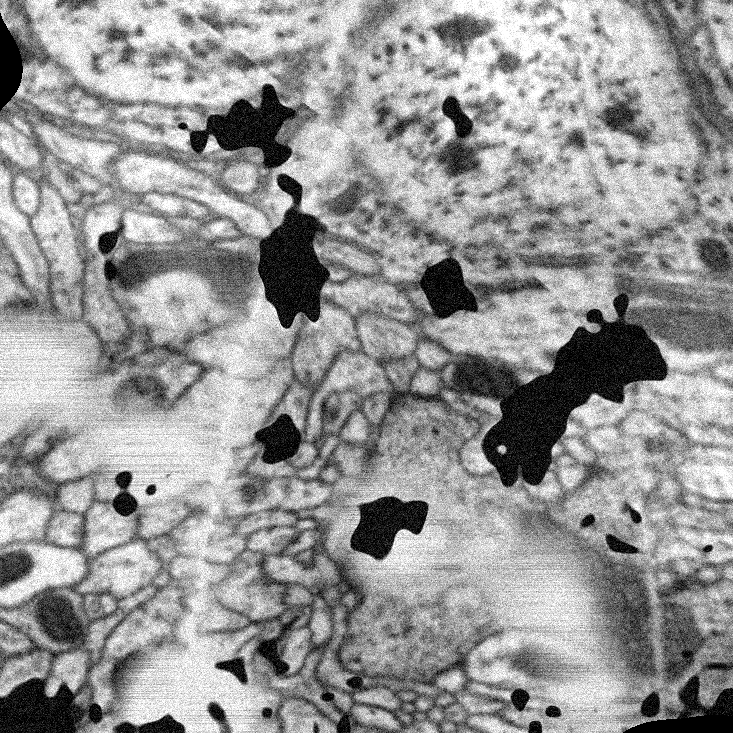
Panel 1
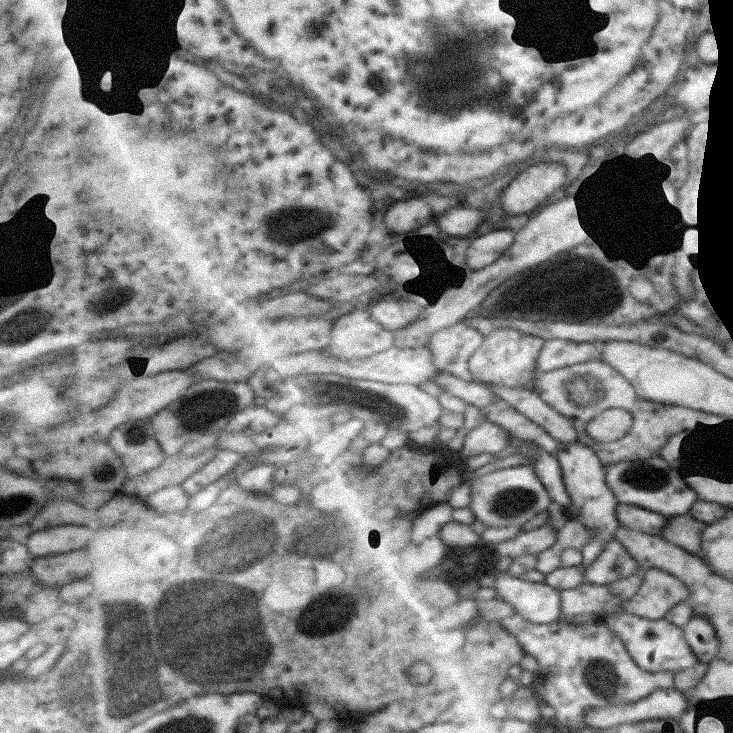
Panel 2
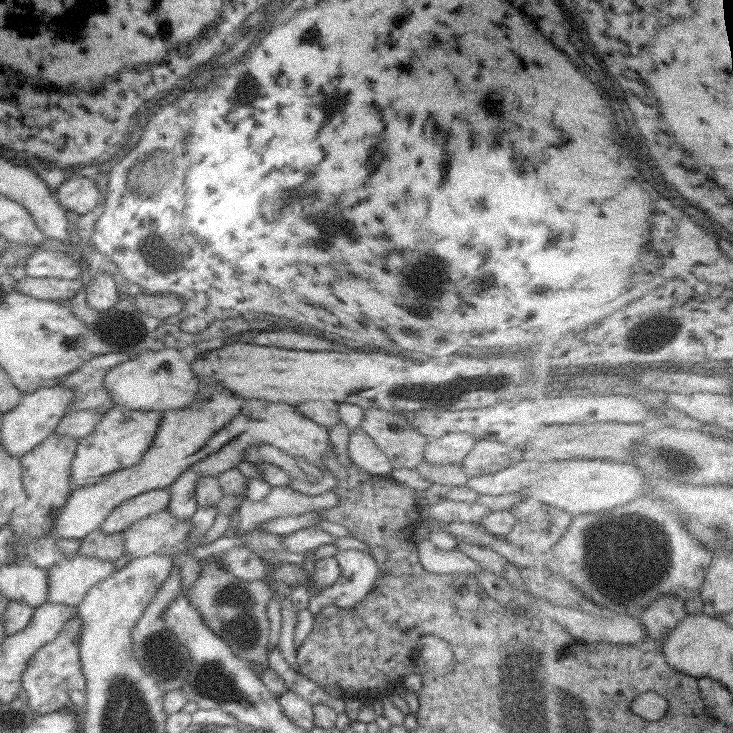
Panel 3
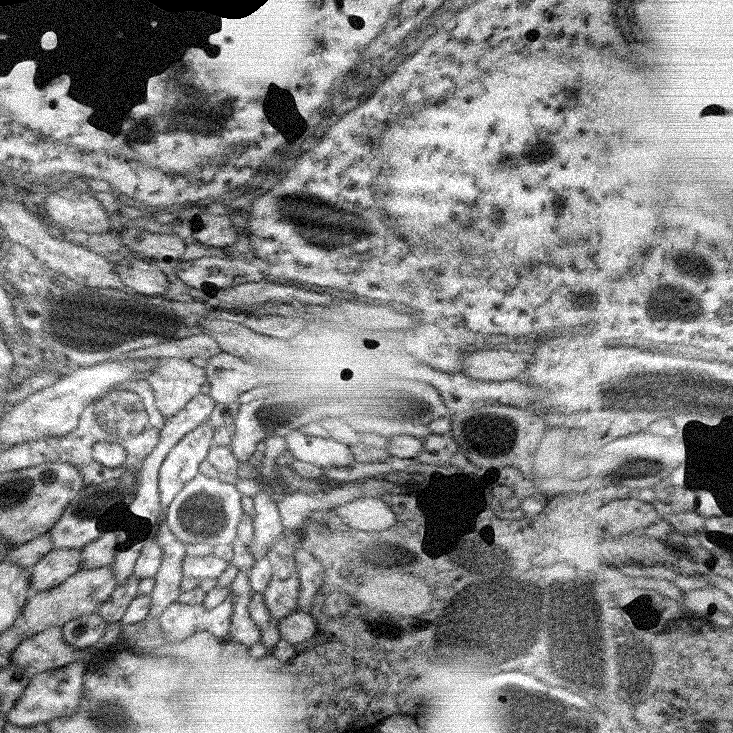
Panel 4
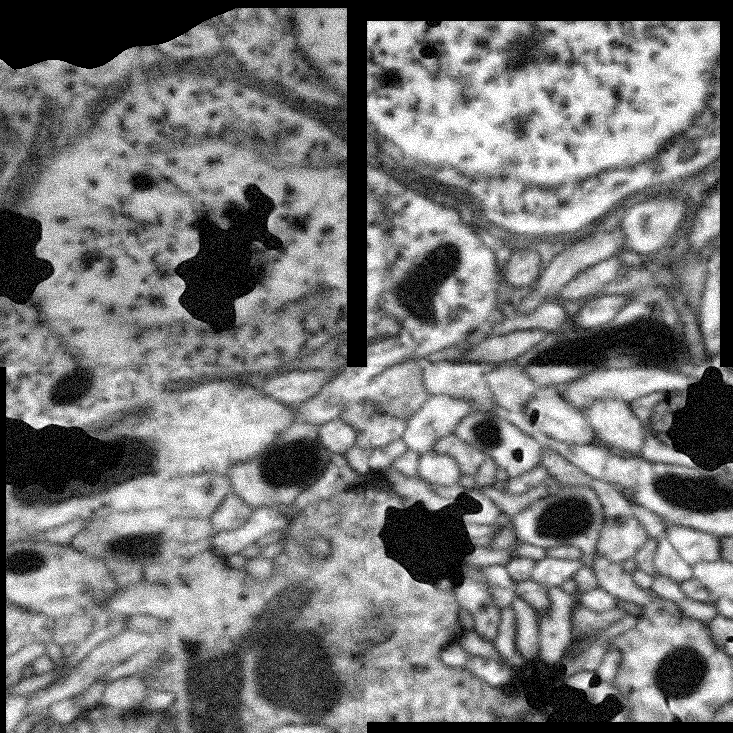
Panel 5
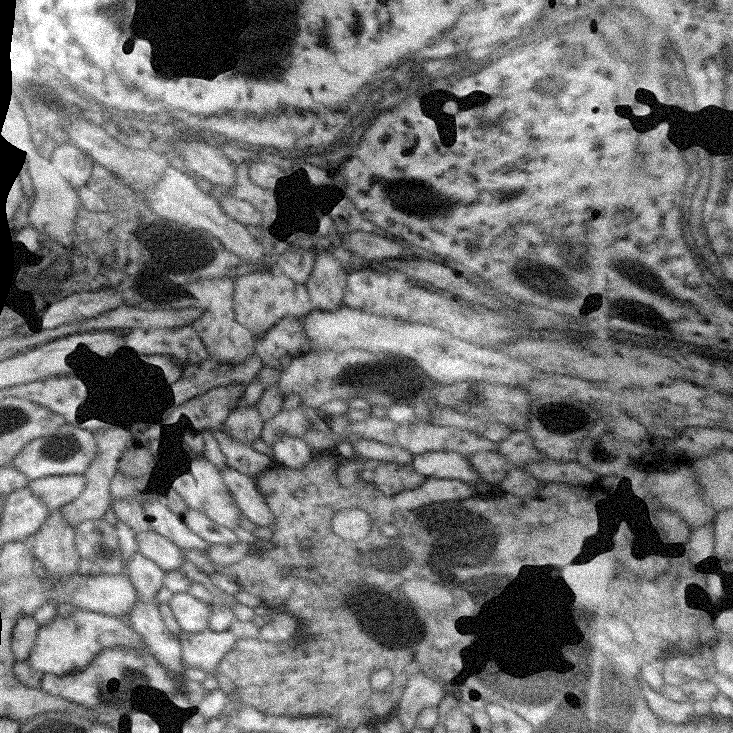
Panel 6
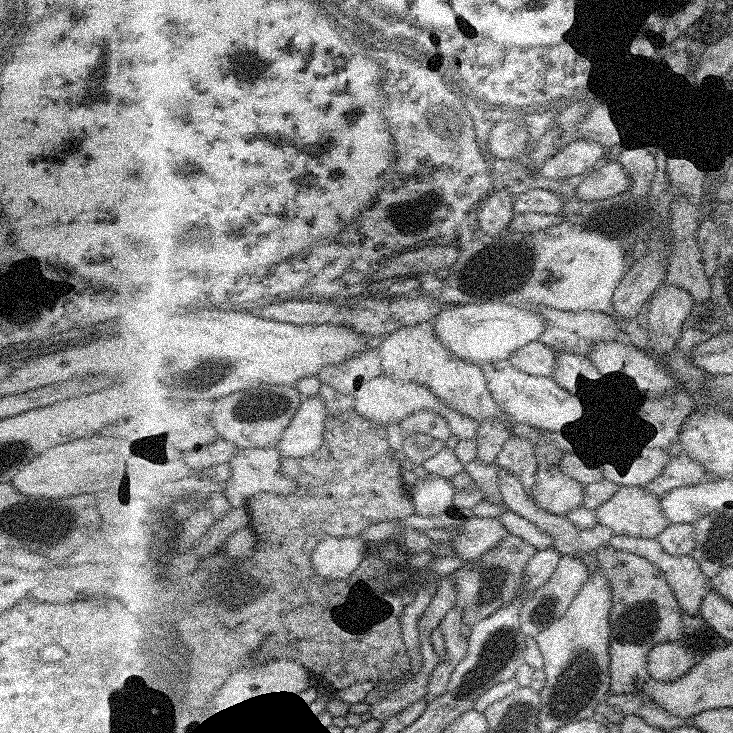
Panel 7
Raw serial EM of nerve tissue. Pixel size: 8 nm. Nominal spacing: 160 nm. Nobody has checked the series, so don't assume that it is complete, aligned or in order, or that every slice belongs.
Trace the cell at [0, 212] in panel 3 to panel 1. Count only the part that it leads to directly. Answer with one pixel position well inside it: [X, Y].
[171, 205]

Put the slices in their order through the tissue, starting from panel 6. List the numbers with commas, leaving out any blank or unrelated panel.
6, 2, 4, 5, 1, 7, 3

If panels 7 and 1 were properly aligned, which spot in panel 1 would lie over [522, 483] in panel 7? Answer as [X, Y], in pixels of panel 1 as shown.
[255, 506]

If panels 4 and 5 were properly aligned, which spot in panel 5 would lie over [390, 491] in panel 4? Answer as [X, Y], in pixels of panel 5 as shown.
[381, 494]

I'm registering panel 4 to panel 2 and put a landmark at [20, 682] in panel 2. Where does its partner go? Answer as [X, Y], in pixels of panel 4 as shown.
[688, 633]

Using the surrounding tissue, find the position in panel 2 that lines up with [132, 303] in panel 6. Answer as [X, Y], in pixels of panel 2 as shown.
[618, 309]

